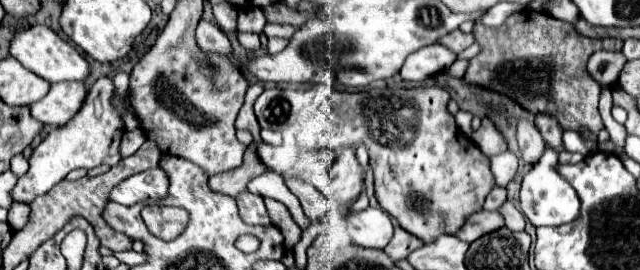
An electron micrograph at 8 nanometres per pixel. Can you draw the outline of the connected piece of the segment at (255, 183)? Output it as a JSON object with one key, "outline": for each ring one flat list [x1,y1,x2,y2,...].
{"outline":[[265,172,257,178,253,178,249,182,249,192,253,194,259,194,259,196,269,196,269,198,275,198,279,202,283,202,285,206,289,206,289,212,293,216,293,220,305,230,309,226,309,220,305,220,305,214,299,206,299,200,291,194,291,190,285,186,283,182,283,176,281,174,275,174,275,172]]}

